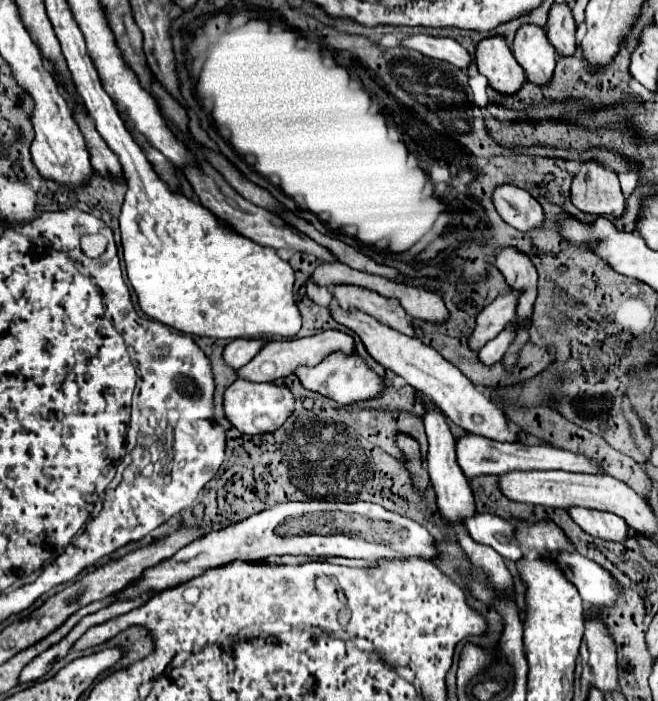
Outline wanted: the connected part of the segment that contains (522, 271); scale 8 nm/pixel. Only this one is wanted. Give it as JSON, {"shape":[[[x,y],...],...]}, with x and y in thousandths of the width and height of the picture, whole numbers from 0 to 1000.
{"shape":[[[781,351],[754,354],[754,371],[757,371],[757,385],[766,391],[775,411],[796,414],[784,442],[787,459],[796,459],[799,454],[809,451],[809,437],[815,428],[815,397],[818,397],[815,379],[799,362],[793,362]]]}

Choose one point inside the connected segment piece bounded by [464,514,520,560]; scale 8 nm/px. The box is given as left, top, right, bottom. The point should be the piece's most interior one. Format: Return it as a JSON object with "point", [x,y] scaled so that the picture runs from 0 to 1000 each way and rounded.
{"point":[740,755]}

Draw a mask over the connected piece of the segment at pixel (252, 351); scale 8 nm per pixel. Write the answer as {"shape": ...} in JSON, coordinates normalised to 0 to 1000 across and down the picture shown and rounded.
{"shape":[[[371,482],[371,485],[353,485],[353,488],[340,496],[337,511],[340,511],[340,516],[343,516],[350,525],[359,528],[359,525],[377,519],[398,494],[401,494],[398,485],[374,485],[374,482]]]}

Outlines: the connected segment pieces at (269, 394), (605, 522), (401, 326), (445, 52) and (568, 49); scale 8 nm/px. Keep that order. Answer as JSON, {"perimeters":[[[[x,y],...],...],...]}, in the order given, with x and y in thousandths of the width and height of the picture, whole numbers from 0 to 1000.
{"perimeters":[[[[359,542],[340,559],[337,585],[340,585],[343,596],[365,616],[386,622],[386,619],[404,619],[404,616],[426,611],[432,605],[432,599],[438,596],[438,591],[444,591],[444,579],[447,579],[447,568],[444,568],[441,556],[432,551],[419,551],[410,545],[389,548],[389,545],[377,545],[377,542]]],[[[866,725],[869,742],[897,765],[924,770],[924,773],[939,773],[948,776],[957,767],[957,753],[954,748],[927,730],[912,730],[912,728],[897,728],[897,725]]],[[[535,405],[505,408],[505,419],[514,428],[514,437],[520,442],[541,439],[541,442],[571,454],[574,459],[596,465],[599,471],[605,471],[611,476],[629,479],[629,468],[617,456],[617,445],[602,425],[587,425],[587,422],[578,422],[574,417],[565,417],[565,414],[547,411],[547,408],[535,408]]],[[[620,49],[611,54],[608,63],[614,63],[617,68],[626,68],[626,71],[635,71],[644,80],[684,88],[696,97],[708,97],[714,91],[711,74],[690,54],[678,54],[678,51],[663,54],[663,51],[650,51],[650,49]]],[[[860,3],[839,6],[833,17],[830,43],[848,77],[857,77],[857,80],[869,77],[869,71],[875,68],[875,31],[872,31],[869,11]]]]}

